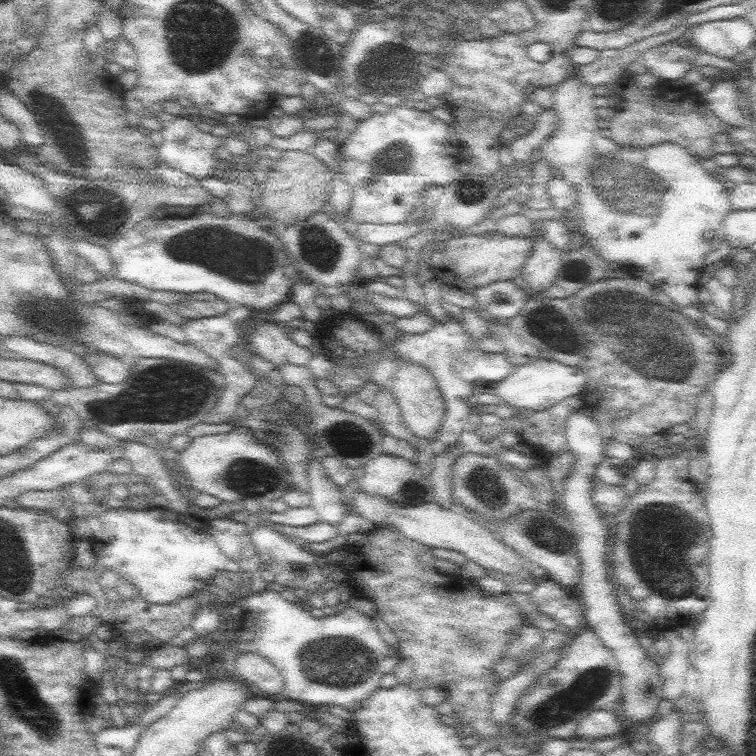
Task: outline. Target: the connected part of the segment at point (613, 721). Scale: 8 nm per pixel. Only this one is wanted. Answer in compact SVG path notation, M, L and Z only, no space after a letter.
M602 708L587 715L577 724L577 738L593 740L620 736L622 725L613 710Z

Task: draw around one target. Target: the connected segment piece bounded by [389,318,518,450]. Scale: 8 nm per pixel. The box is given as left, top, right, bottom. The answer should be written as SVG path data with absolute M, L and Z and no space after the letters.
M458 318L446 320L444 324L435 320L434 326L422 334L405 334L390 344L391 350L400 358L401 365L405 362L425 366L436 378L438 389L446 402L446 415L436 436L439 449L448 450L457 444L458 437L468 427L468 418L476 395L476 381L492 382L492 386L500 383L504 378L513 374L518 368L512 364L505 352L492 353L483 351L478 343L465 329Z

